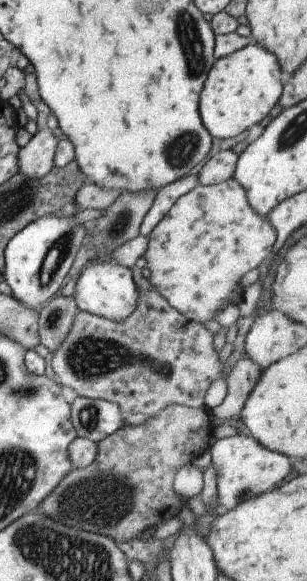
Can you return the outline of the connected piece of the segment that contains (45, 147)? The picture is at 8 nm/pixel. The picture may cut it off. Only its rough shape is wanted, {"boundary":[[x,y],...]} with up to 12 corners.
{"boundary":[[48,127],[20,147],[18,173],[44,178],[54,166],[58,141]]}

